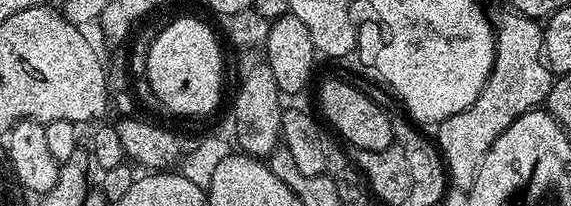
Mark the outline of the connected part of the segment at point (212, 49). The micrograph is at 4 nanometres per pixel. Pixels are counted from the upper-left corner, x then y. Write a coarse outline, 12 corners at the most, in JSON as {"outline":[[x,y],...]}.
{"outline":[[167,22],[148,48],[148,82],[172,113],[220,101],[216,33]]}

